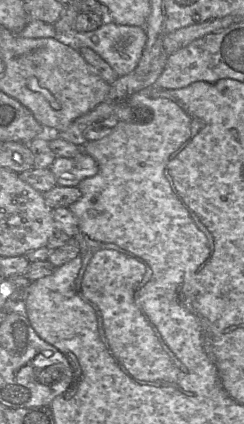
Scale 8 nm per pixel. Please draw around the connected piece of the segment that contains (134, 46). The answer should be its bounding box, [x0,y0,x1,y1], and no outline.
[55,20,147,77]

